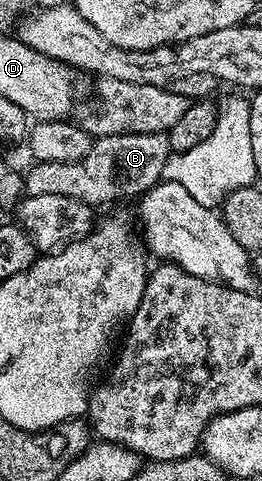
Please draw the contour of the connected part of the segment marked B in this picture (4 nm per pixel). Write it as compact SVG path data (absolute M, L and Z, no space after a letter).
M168 133L108 134L96 139L93 151L81 162L39 162L23 174L23 190L28 196L71 196L89 206L100 208L104 202L128 194L146 194L162 181L164 165L171 155Z

